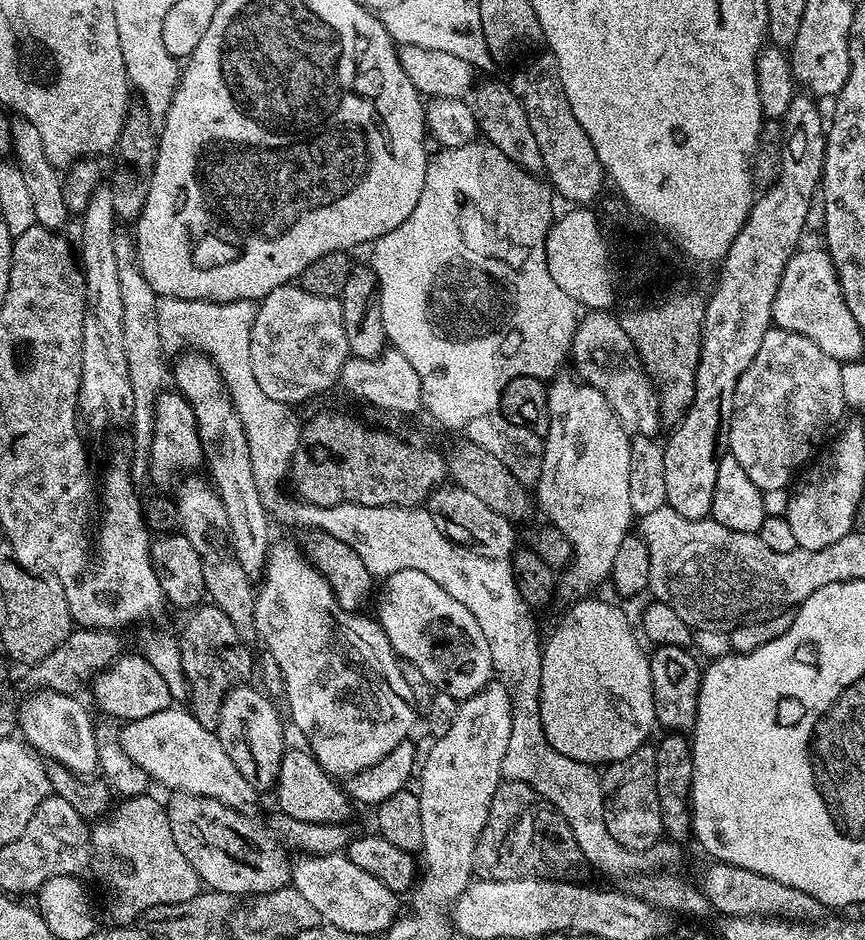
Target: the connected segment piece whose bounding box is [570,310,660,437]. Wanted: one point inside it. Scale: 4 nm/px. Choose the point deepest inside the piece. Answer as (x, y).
(605, 354)

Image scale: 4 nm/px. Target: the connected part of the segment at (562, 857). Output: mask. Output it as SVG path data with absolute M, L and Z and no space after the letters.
M504 780L497 788L490 802L489 817L478 838L473 854L475 875L482 880L521 880L527 876L556 878L568 874L576 863L581 863L580 847L570 830L570 826L547 800L536 795L529 784L517 780Z

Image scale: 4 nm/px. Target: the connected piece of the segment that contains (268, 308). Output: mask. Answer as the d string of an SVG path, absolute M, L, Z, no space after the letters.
M298 284L271 291L257 305L254 326L251 327L250 356L258 386L274 401L297 406L328 391L339 383L345 362L351 357L341 301L337 297L311 293Z

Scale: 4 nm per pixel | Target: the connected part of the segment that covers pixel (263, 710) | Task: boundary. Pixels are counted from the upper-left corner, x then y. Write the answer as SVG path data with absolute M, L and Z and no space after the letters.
M248 687L232 688L228 692L214 731L230 756L230 762L238 768L238 774L242 774L257 793L271 793L276 787L278 770L286 751L284 728L275 706L258 689Z

